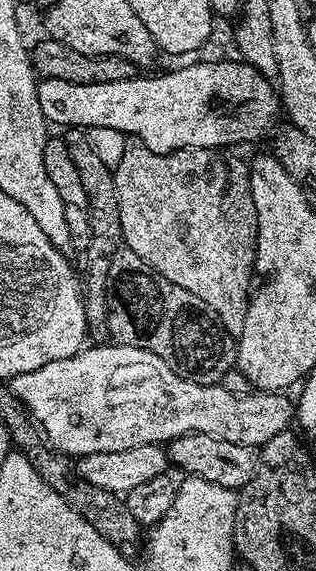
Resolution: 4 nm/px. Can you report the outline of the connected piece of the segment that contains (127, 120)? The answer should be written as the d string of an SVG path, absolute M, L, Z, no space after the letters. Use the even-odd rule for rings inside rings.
M235 59L235 61L199 61L196 65L183 65L180 69L173 70L172 73L163 73L160 77L136 75L130 77L127 81L118 81L117 83L69 83L65 79L44 77L38 82L38 87L37 99L41 103L43 118L52 126L78 127L84 131L93 127L113 127L113 131L121 131L127 134L128 138L139 141L145 147L149 147L149 151L154 153L172 153L178 149L222 150L224 148L223 145L239 145L242 141L259 141L267 132L269 132L268 134L272 132L271 124L274 123L275 116L281 113L281 98L276 86L242 59Z

